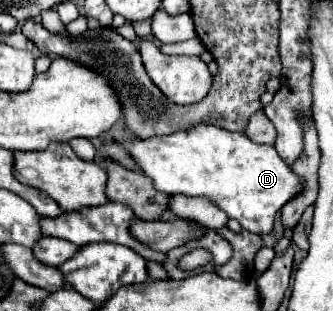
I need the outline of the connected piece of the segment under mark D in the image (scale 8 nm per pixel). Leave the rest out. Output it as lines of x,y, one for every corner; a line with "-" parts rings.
200,123
164,137
118,141
118,145
136,161
140,171
152,179
156,191
208,197
228,217
256,235
272,233
276,213
302,187
300,179
280,155
276,155
272,145
254,143
242,131
224,131
216,125

